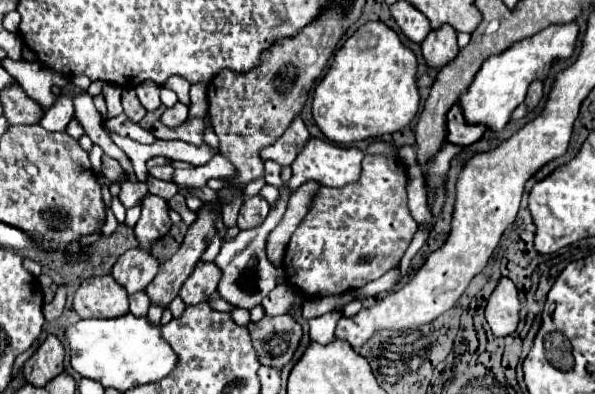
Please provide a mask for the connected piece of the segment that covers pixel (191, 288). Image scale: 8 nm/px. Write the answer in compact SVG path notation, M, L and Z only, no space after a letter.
M199 261L195 271L187 277L187 281L183 283L179 297L185 301L185 305L195 305L203 299L209 299L215 291L217 291L217 283L221 279L221 269L209 261Z

